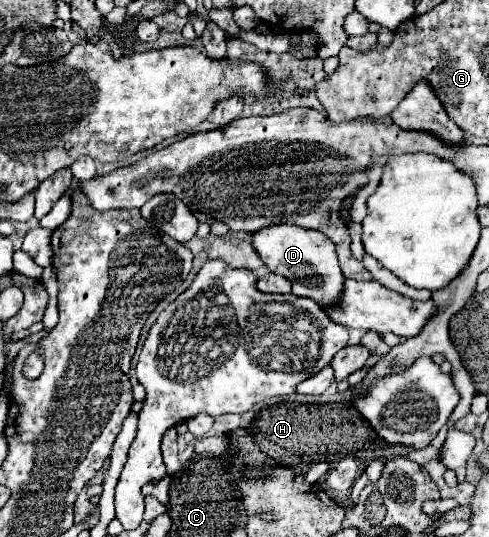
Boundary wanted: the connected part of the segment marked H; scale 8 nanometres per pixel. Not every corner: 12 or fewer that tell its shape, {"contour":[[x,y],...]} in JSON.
{"contour":[[285,402],[249,428],[287,466],[331,462],[321,488],[351,504],[371,460],[401,456],[353,404]]}

